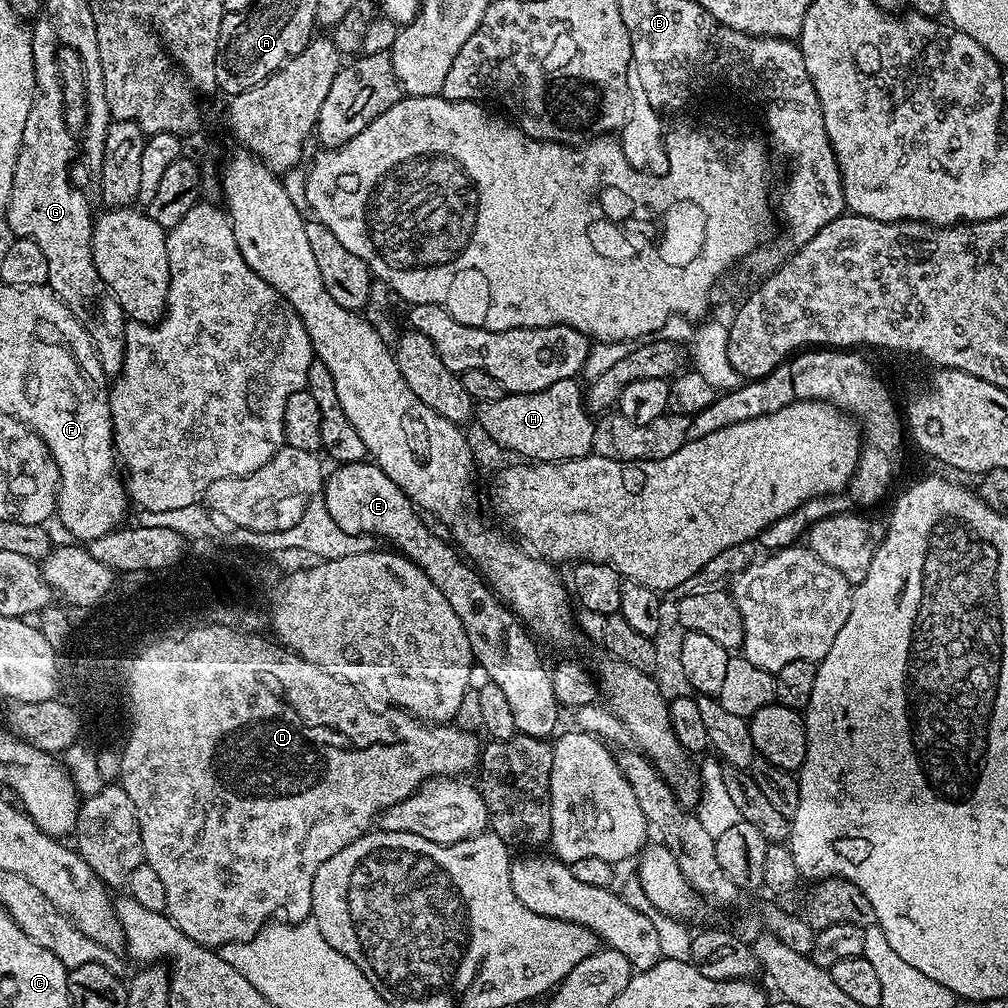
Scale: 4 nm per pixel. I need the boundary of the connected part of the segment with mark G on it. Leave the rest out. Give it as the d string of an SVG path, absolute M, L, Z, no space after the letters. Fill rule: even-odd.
M40 18L30 28L32 65L36 92L32 96L30 114L22 129L22 142L14 178L10 186L10 202L6 219L13 237L31 236L42 248L48 267L48 287L66 302L70 314L82 322L96 347L104 367L104 375L115 378L124 365L124 329L126 317L122 306L98 274L92 257L93 213L88 213L88 196L72 181L72 167L78 164L78 140L64 117L63 82L59 72L59 50L62 47L54 26Z

